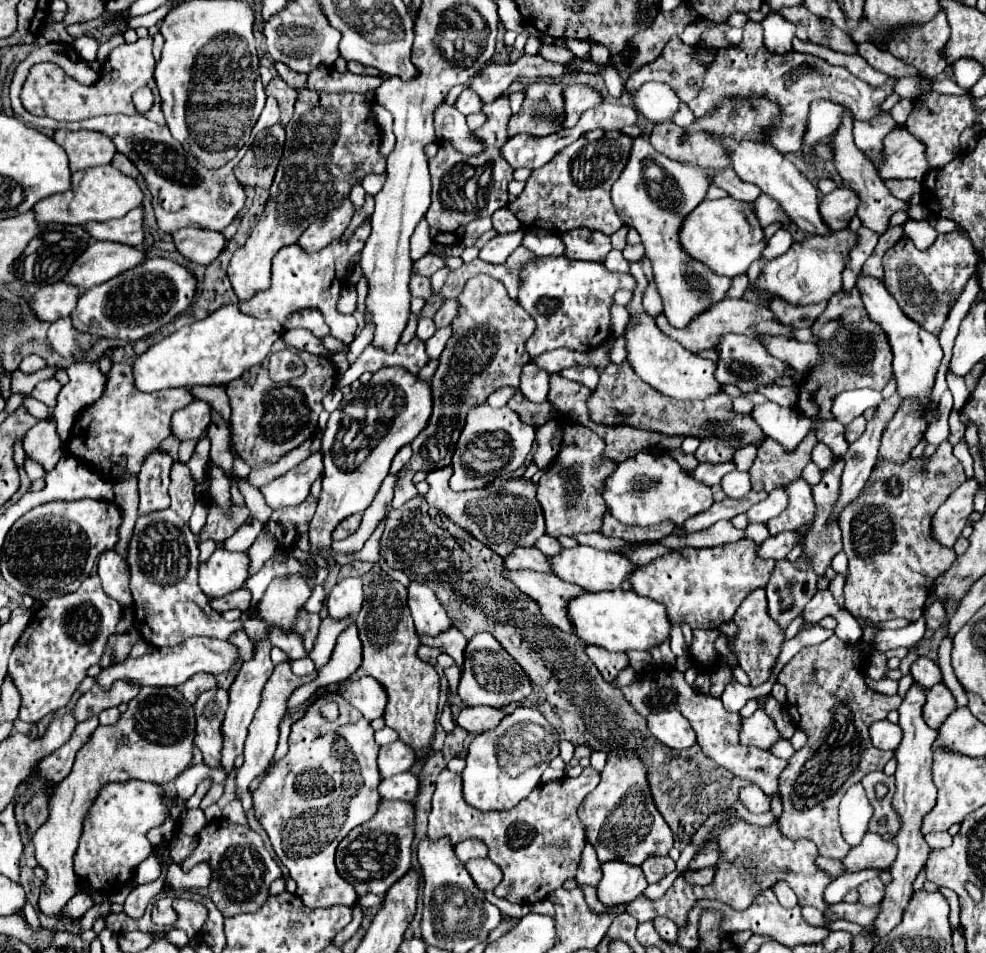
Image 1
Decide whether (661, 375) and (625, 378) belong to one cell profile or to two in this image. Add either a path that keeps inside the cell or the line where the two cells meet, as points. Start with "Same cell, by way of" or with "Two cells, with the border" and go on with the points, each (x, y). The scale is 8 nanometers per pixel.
Two cells, with the border (626, 361), (633, 367), (639, 379), (642, 379), (646, 384), (649, 384), (663, 395), (671, 396), (671, 399), (700, 401), (712, 395)

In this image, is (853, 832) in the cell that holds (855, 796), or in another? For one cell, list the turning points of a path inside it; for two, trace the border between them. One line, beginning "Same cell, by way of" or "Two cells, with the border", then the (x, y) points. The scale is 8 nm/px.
Same cell, by way of (854, 814)

